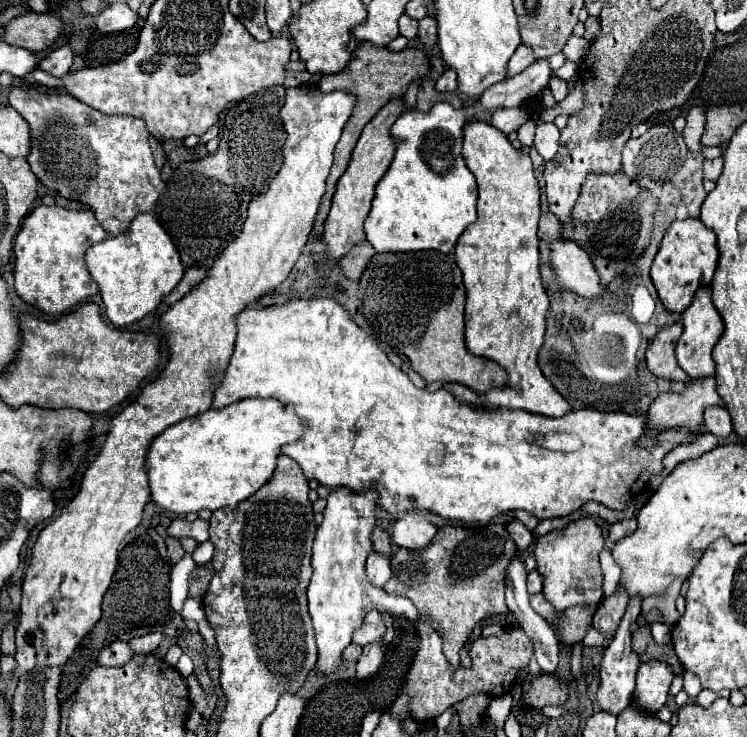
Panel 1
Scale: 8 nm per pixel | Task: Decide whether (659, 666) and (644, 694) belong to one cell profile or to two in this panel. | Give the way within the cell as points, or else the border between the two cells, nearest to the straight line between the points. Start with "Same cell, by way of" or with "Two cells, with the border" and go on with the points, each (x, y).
Same cell, by way of (654, 681)

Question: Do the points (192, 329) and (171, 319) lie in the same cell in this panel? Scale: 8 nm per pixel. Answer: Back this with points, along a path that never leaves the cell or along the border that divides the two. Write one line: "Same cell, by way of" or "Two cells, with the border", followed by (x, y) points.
Same cell, by way of (181, 324)

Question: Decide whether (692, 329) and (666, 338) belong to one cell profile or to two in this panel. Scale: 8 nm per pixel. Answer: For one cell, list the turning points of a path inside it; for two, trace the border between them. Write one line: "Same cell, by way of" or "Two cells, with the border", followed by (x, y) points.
Two cells, with the border (680, 322), (682, 322), (683, 332), (679, 341), (677, 341), (676, 358), (679, 367), (681, 367), (681, 369), (689, 376), (689, 382)

